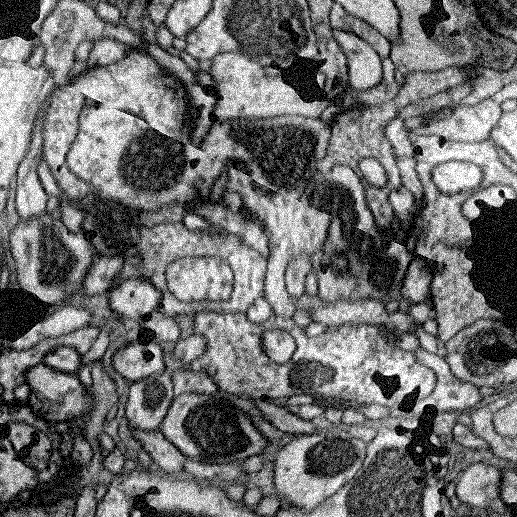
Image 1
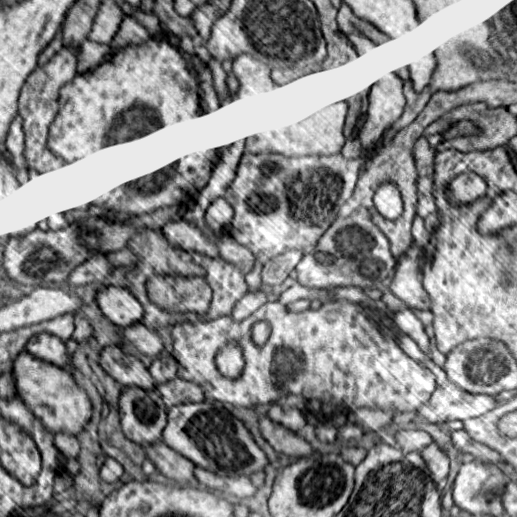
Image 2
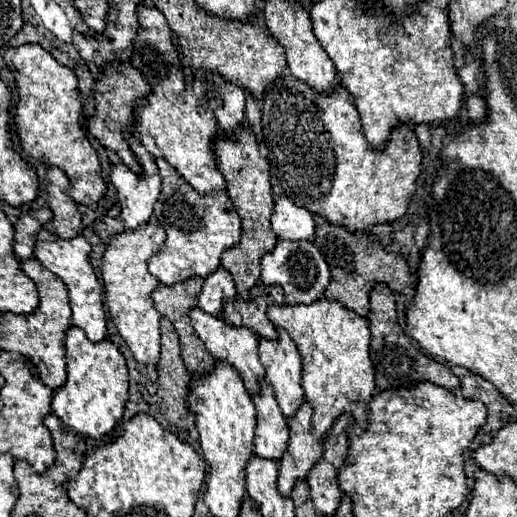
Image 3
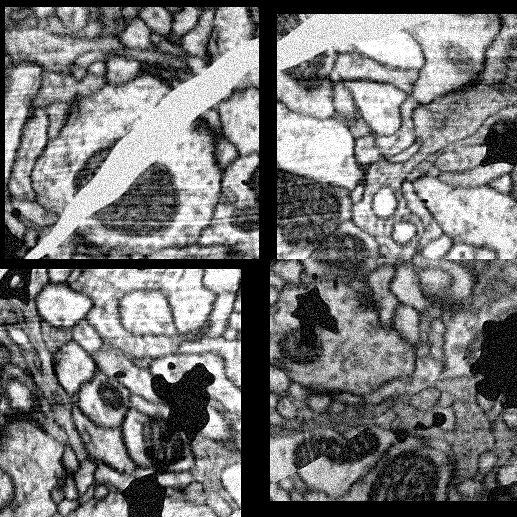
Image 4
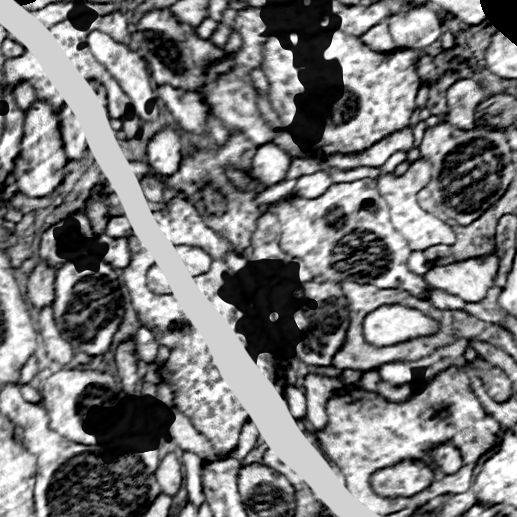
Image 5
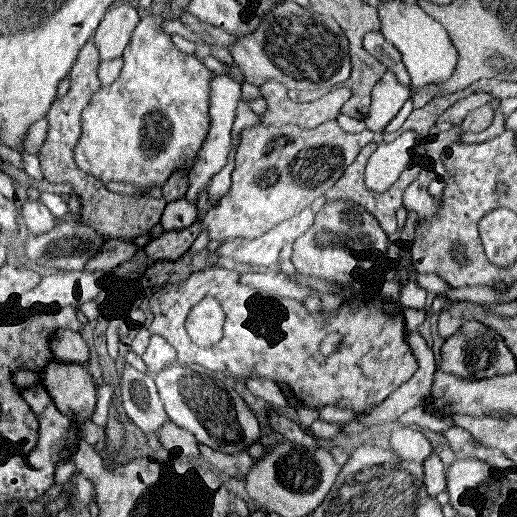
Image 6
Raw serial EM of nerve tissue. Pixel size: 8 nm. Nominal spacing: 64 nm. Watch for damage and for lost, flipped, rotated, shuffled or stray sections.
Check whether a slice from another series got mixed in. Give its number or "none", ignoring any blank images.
3

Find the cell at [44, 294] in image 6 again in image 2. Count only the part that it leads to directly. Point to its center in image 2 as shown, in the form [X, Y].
[47, 303]

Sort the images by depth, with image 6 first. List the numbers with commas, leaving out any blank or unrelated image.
6, 5, 2, 1, 4

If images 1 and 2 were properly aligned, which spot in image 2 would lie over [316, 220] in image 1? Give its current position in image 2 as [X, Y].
[304, 235]

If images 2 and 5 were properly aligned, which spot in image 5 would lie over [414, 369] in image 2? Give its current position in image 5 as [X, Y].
[234, 436]

